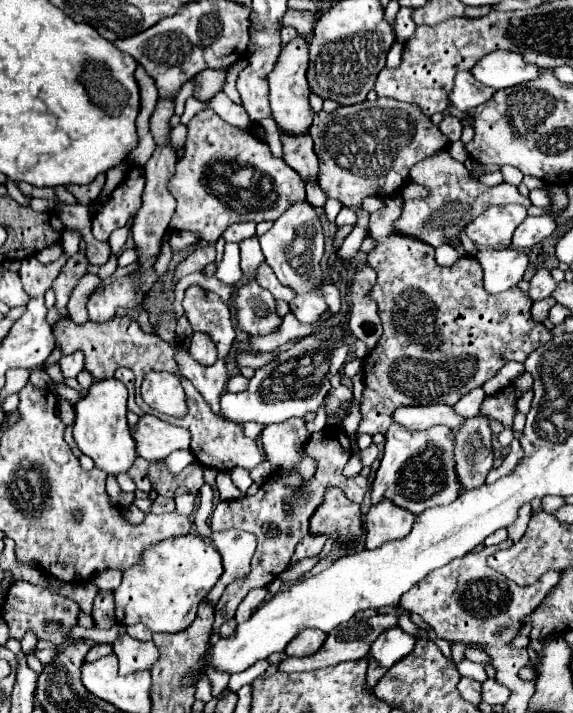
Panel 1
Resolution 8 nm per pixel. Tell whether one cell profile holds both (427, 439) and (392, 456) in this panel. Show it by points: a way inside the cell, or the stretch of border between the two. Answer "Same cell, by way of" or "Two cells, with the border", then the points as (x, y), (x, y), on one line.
Same cell, by way of (411, 452)

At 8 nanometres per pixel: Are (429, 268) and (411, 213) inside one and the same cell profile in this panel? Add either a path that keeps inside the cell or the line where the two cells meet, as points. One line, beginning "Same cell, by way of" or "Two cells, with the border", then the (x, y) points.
Two cells, with the border (404, 200), (402, 213), (392, 224), (393, 233), (425, 242), (429, 244), (429, 247), (434, 247), (435, 249)

